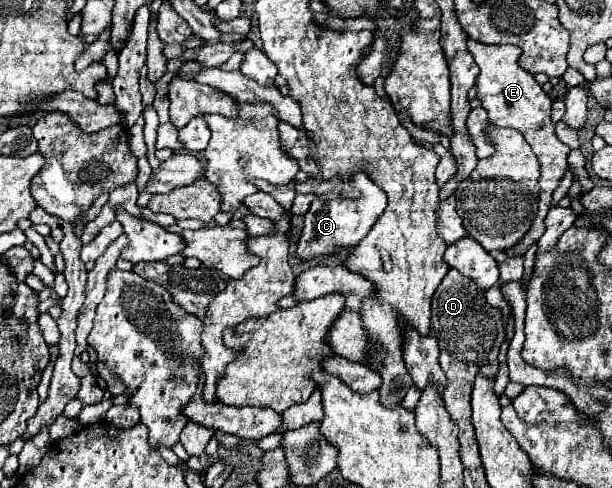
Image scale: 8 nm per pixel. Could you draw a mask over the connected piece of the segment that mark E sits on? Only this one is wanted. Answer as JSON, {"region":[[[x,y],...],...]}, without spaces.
{"region":[[[469,39],[467,49],[481,69],[481,75],[477,77],[477,99],[483,103],[483,109],[487,109],[489,123],[495,125],[495,127],[513,127],[519,133],[523,133],[525,141],[531,145],[531,151],[535,153],[539,165],[541,165],[541,177],[539,177],[541,189],[539,189],[537,217],[535,217],[531,229],[517,241],[517,245],[513,245],[511,249],[505,249],[507,257],[523,257],[525,251],[533,243],[537,243],[539,237],[545,231],[543,221],[545,221],[545,215],[551,207],[551,195],[565,175],[569,147],[565,143],[561,143],[555,135],[555,125],[551,123],[551,117],[549,117],[551,115],[551,99],[541,89],[541,85],[533,79],[533,75],[529,75],[527,71],[523,71],[519,67],[519,63],[517,63],[519,53],[521,53],[519,47],[513,47],[513,45],[479,45],[479,43]]]}

